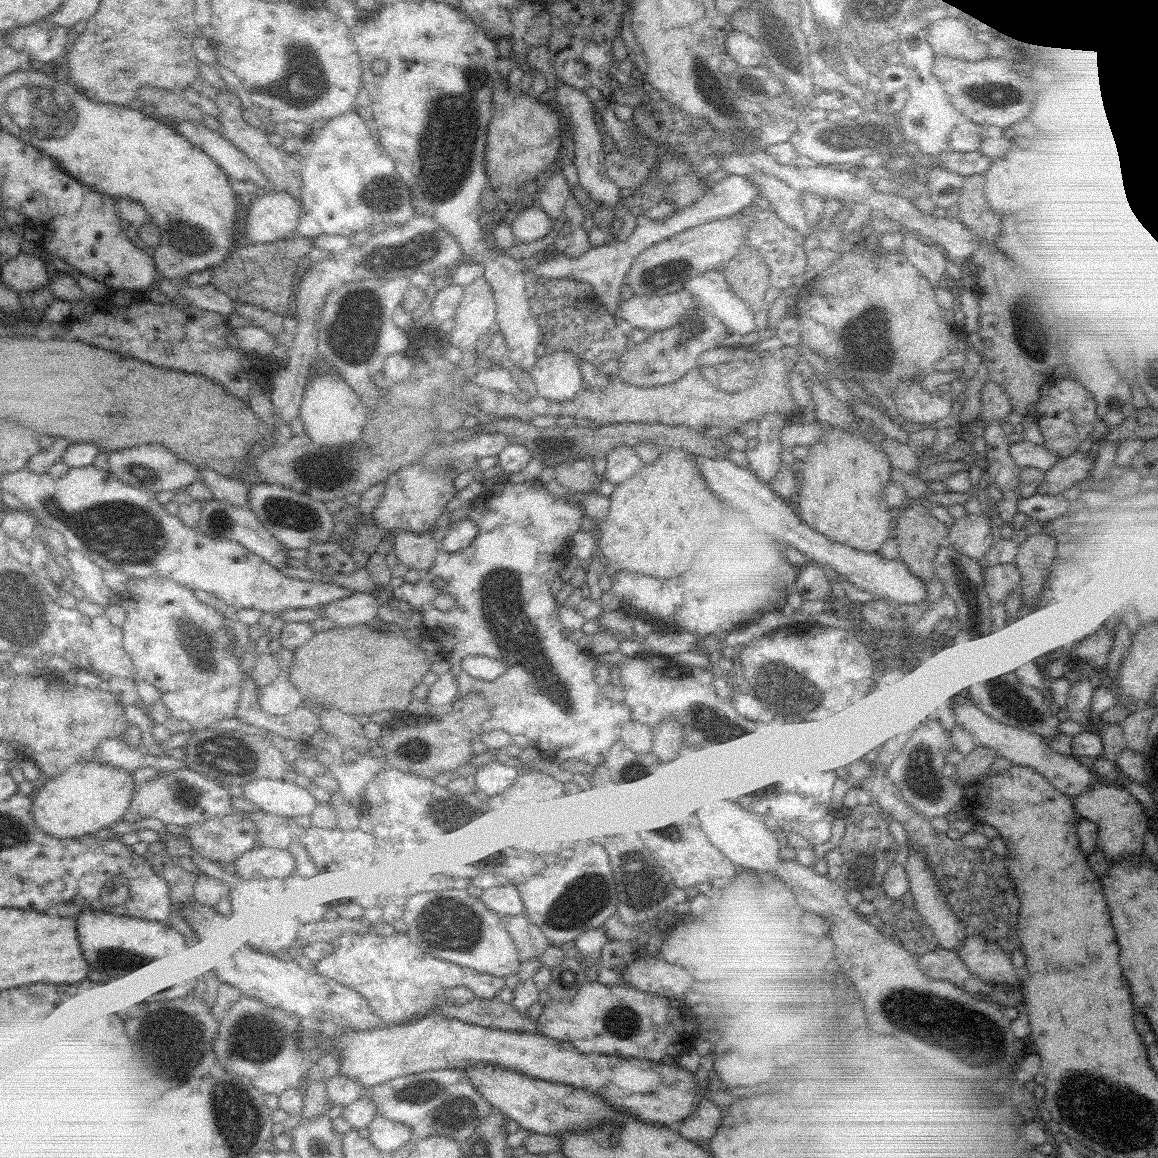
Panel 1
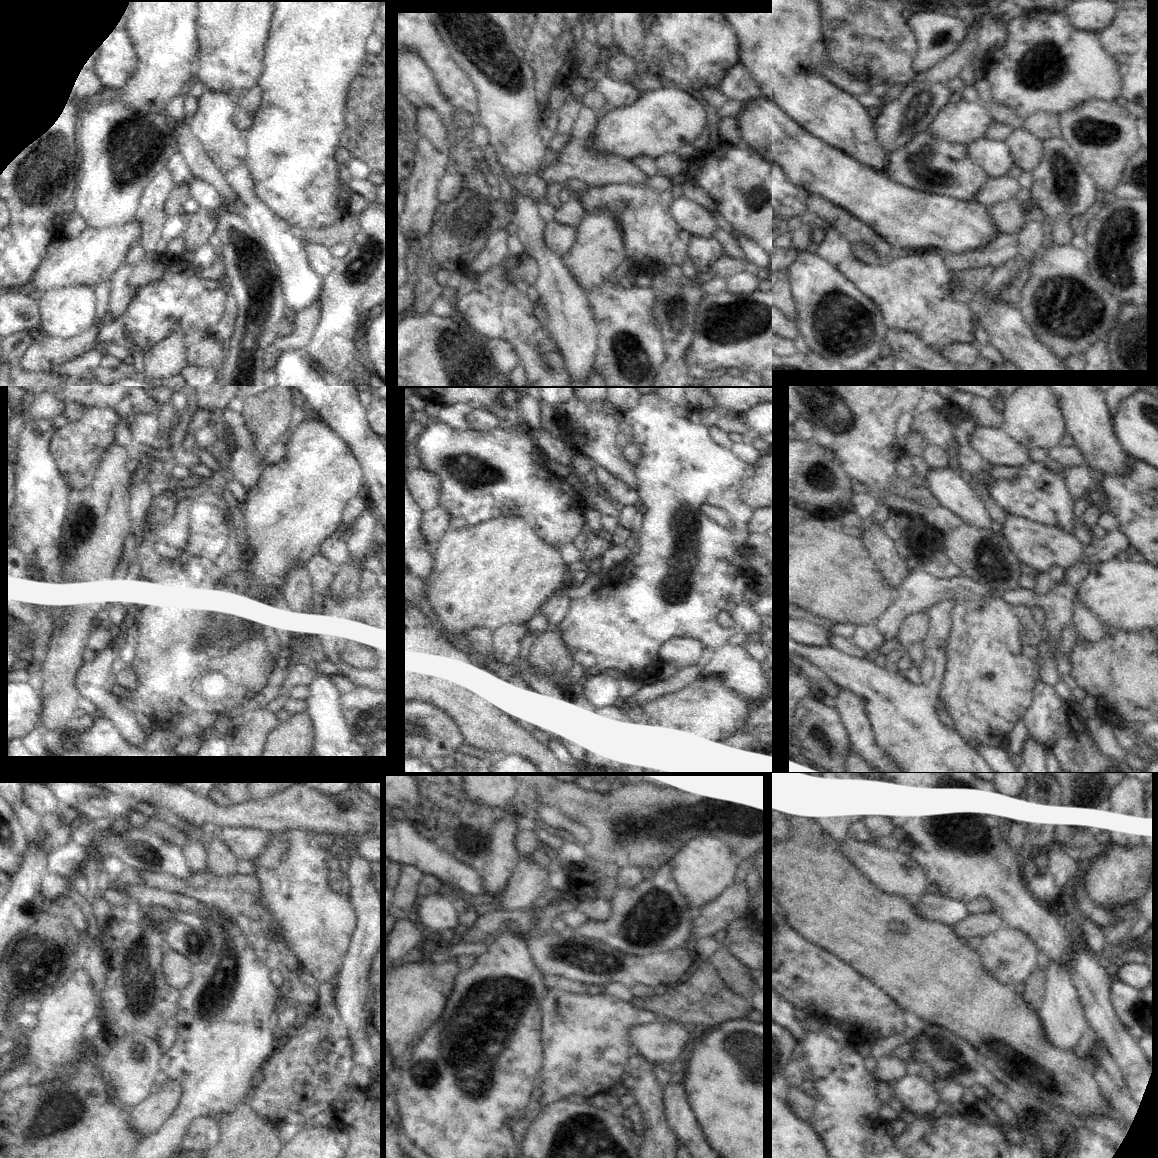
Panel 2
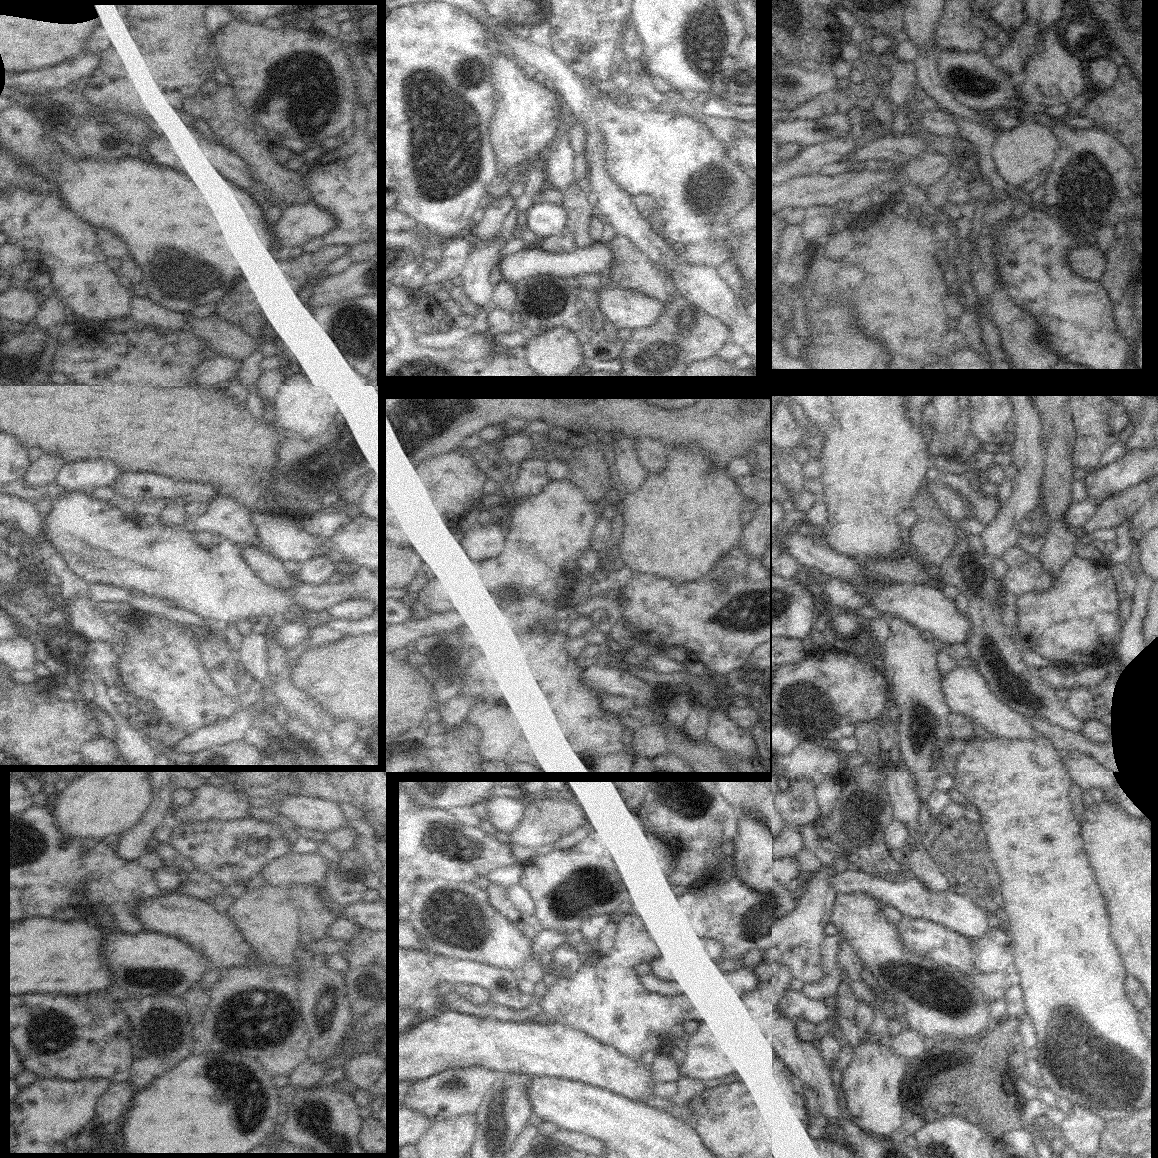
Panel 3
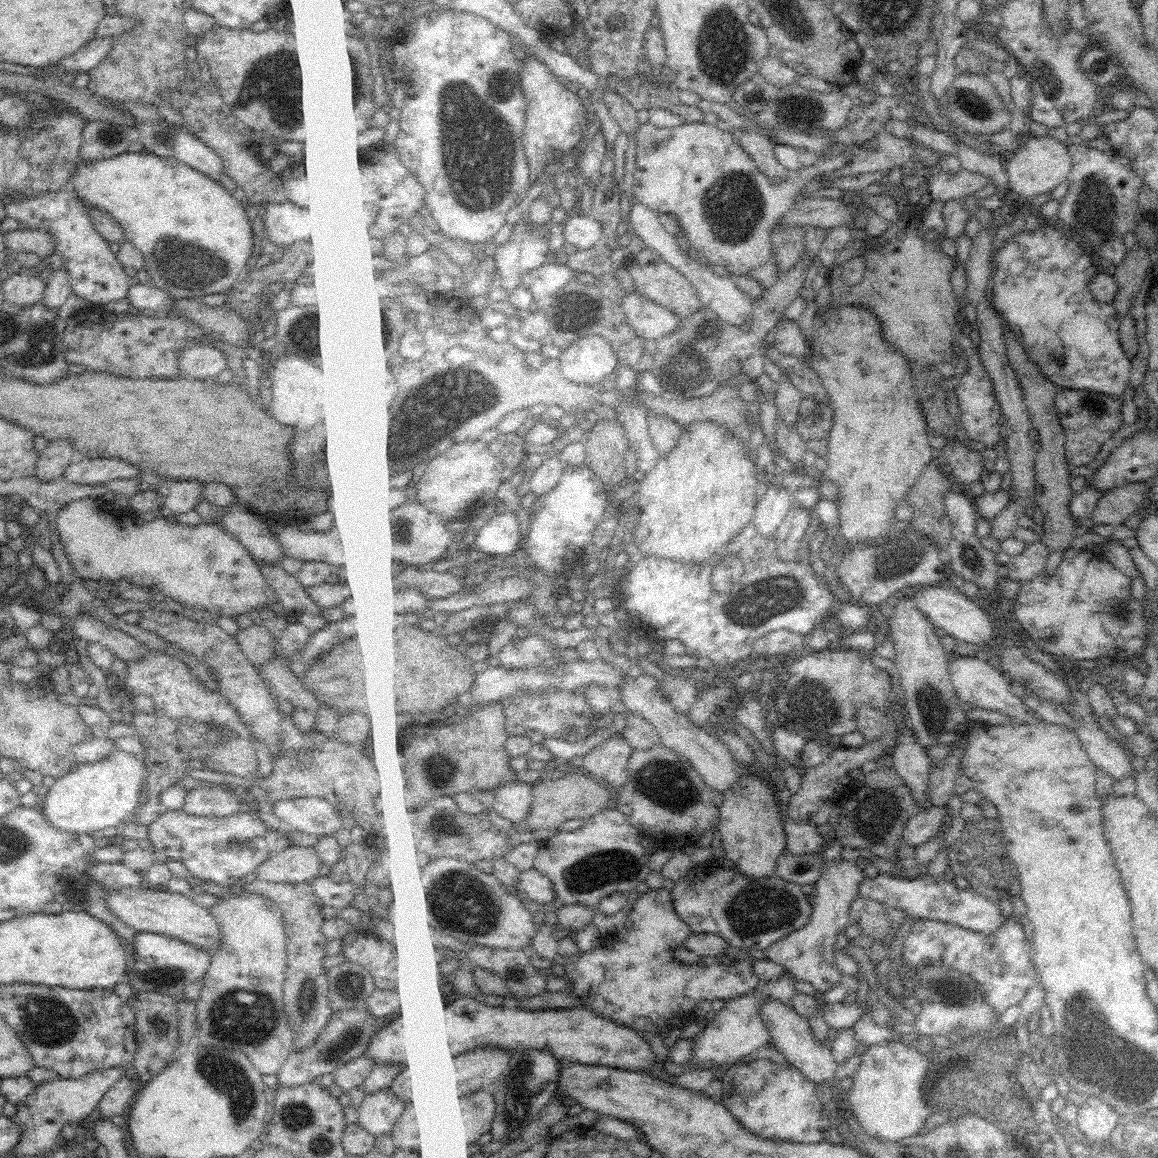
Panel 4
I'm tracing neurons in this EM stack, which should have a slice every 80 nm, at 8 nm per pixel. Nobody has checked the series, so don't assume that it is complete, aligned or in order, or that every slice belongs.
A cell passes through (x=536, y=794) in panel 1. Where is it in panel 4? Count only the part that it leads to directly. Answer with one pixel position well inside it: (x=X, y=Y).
(x=559, y=799)

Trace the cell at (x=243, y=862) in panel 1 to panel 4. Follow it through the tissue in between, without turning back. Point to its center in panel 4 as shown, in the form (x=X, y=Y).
(x=294, y=865)

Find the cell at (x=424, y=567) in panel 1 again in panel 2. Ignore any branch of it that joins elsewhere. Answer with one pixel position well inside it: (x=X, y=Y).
(x=742, y=674)

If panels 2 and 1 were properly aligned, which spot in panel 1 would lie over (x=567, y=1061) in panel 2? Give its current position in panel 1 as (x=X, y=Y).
(x=353, y=148)

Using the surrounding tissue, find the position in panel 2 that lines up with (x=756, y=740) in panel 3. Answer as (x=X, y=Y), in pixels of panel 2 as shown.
(x=523, y=365)

